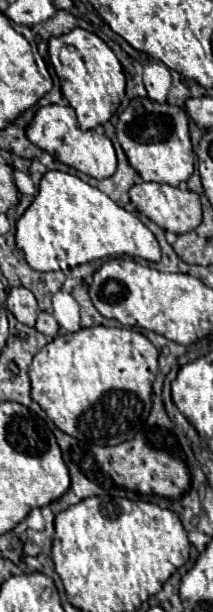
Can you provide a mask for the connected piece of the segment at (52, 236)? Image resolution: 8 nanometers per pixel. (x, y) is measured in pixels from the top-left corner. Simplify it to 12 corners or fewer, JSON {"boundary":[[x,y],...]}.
{"boundary":[[46,172],[16,224],[36,271],[106,256],[160,262],[138,216]]}

